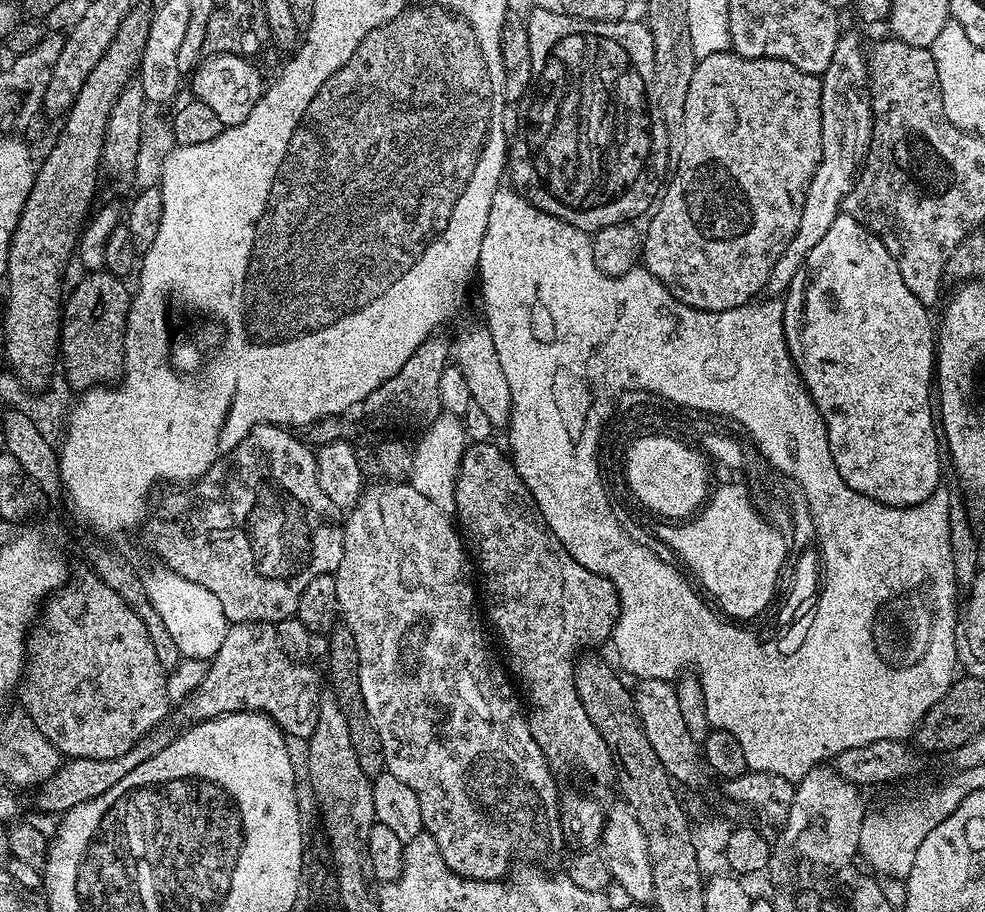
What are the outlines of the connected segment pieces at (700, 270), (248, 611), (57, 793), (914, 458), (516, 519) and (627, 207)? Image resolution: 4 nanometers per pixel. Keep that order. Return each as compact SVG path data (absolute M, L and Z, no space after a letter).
M734 51L719 52L697 59L694 78L690 78L690 90L686 90L686 106L682 109L684 116L684 141L680 144L680 157L675 157L674 171L651 213L652 221L648 224L648 232L643 233L644 250L643 267L648 273L678 302L691 308L707 312L725 312L731 308L740 308L743 304L755 301L756 296L765 291L765 284L775 262L781 257L802 219L803 203L806 200L807 188L814 178L818 164L822 158L822 109L820 107L820 76L811 76L808 72L798 70L785 60L767 60L766 58L746 58Z
M279 424L254 426L254 430L250 430L250 434L246 434L246 438L242 438L242 442L238 442L238 446L234 446L234 450L227 458L218 461L206 475L200 477L198 483L191 489L193 492L181 502L180 508L173 510L169 520L148 518L142 525L144 544L160 559L157 561L174 574L210 590L210 594L214 594L214 598L218 598L218 603L222 606L222 614L226 614L226 618L232 624L262 622L263 620L275 622L284 620L288 616L295 616L298 598L302 594L302 590L306 590L306 585L313 578L318 578L318 574L335 573L336 567L342 562L344 526L341 509L336 508L334 502L330 502L330 498L326 498L322 486L318 486L318 470L313 449L311 447L308 449L298 437L291 436L291 434L296 435L287 427Z
M157 730L148 736L143 736L126 755L118 758L109 760L65 759L61 763L60 769L35 789L37 806L44 812L63 814L82 802L90 802L90 798L98 798L98 794L106 794L106 790L110 790L110 786L114 786L117 782L122 782L122 778L126 778L126 774L130 774L130 770L134 770L134 766L142 766L142 762L154 758L154 754L158 754L174 739L173 733L164 731Z
M839 214L834 218L830 230L818 241L818 246L810 251L803 268L794 275L794 280L782 300L784 306L784 333L788 349L792 355L794 366L810 394L810 398L818 406L824 423L828 425L828 441L830 454L834 458L834 466L838 466L838 474L858 494L866 498L874 498L891 508L909 508L921 504L934 490L941 487L940 456L942 460L942 440L938 435L938 420L934 415L934 369L936 366L936 338L934 320L928 317L929 309L902 282L902 274L898 270L898 262L886 250L886 246L866 226L862 226L854 218Z
M496 442L469 443L462 454L456 479L454 516L459 527L476 539L474 560L484 567L484 588L492 595L488 600L486 616L490 624L492 619L505 650L509 652L507 663L511 675L518 684L520 679L522 692L524 687L526 715L530 734L534 734L534 742L538 742L538 746L549 757L569 756L590 779L611 785L614 780L612 755L602 734L598 734L594 722L590 722L590 714L586 714L582 698L578 698L574 670L577 654L595 649L592 648L595 644L600 644L603 640L605 643L611 637L616 619L620 616L620 595L616 593L616 587L608 583L607 578L586 570L586 566L578 563L568 553L566 546L558 542L546 518L542 518L526 482L522 482L518 470L512 465L509 453L501 448Z
M536 8L526 16L528 37L530 38L530 54L533 61L544 60L538 71L533 75L532 86L523 101L524 109L520 112L520 129L514 132L510 144L510 184L525 200L529 200L536 208L565 220L583 232L594 234L598 229L631 221L632 216L640 216L644 211L657 203L662 192L662 185L670 172L670 156L668 160L668 124L664 121L665 113L652 99L652 83L654 82L654 38L647 23L631 18L611 20L610 22L594 22L579 20L577 16L569 16L563 10L551 12L548 8Z

